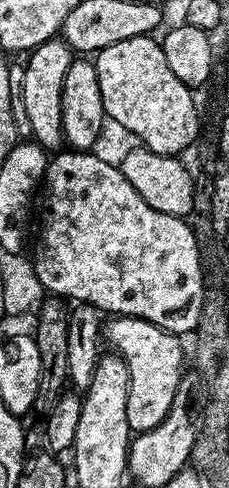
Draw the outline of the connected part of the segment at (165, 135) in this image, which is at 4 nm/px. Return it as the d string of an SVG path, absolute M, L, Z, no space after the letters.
M143 34L130 36L130 40L118 40L95 55L94 61L98 72L98 88L102 88L102 104L105 115L112 118L124 130L129 130L136 137L135 141L148 150L162 155L183 155L183 150L193 145L200 135L202 117L196 112L196 98L193 91L166 64L166 52L155 37Z

